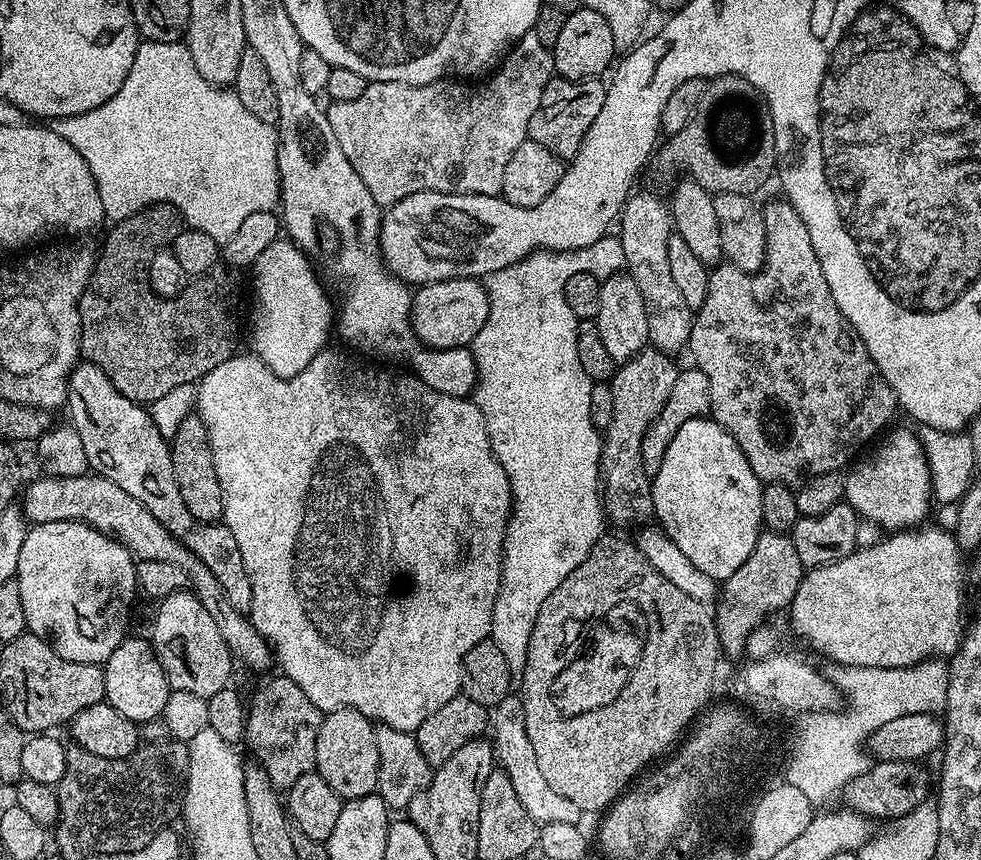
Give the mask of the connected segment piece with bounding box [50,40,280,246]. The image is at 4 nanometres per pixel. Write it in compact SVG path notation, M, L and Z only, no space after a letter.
M144 40L137 43L134 54L134 66L130 66L130 74L126 74L126 82L122 82L122 90L110 98L98 110L90 110L86 114L67 116L61 120L53 120L50 124L58 138L66 138L82 158L86 158L86 166L90 166L90 174L94 174L98 186L98 194L102 198L102 210L109 221L125 220L143 212L153 204L170 204L180 212L181 221L194 230L202 230L202 234L210 234L214 242L223 246L233 234L238 231L240 223L249 214L271 212L280 202L280 175L278 174L278 142L276 141L276 128L271 124L262 122L242 106L235 91L224 86L217 86L206 82L202 74L198 74L198 66L194 66L194 58L190 58L190 50L184 42L154 42Z

